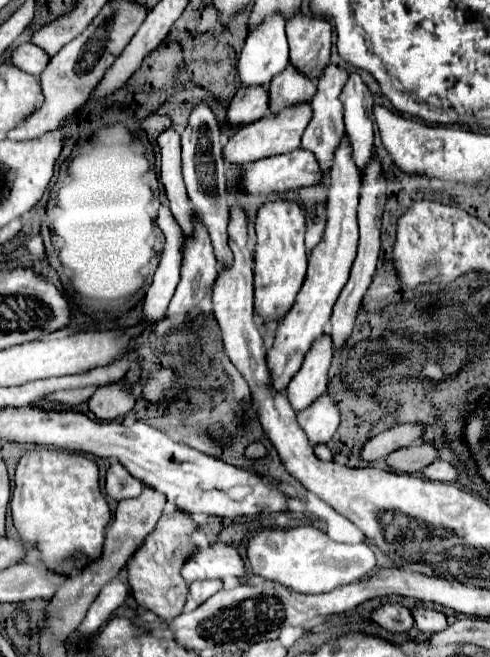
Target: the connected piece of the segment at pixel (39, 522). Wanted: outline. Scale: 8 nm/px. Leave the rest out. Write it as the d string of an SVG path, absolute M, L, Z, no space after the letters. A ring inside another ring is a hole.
M47 446L25 452L15 470L11 502L13 524L19 536L35 544L45 566L71 574L73 562L69 562L69 558L73 558L75 550L81 550L91 560L101 556L105 526L111 520L111 512L99 488L97 464L91 458Z

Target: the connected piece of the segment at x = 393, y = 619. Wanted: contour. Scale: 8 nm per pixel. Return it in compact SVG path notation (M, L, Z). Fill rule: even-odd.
M399 602L377 606L375 610L371 610L371 620L389 632L405 632L413 626L411 612Z

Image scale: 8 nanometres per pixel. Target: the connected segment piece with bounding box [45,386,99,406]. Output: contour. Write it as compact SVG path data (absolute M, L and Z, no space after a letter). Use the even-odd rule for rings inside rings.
M89 386L89 388L75 388L75 390L59 390L59 392L47 394L45 400L49 400L49 402L59 402L59 404L65 404L65 406L77 406L77 404L87 402L97 388L99 388L99 386L93 386L93 388L91 388L91 386Z

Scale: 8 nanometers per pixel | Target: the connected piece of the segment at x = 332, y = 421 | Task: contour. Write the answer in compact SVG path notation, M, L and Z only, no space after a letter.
M325 394L321 396L319 404L313 404L313 408L309 408L309 412L301 412L301 416L297 416L297 422L305 430L311 446L327 444L339 426L339 410Z

